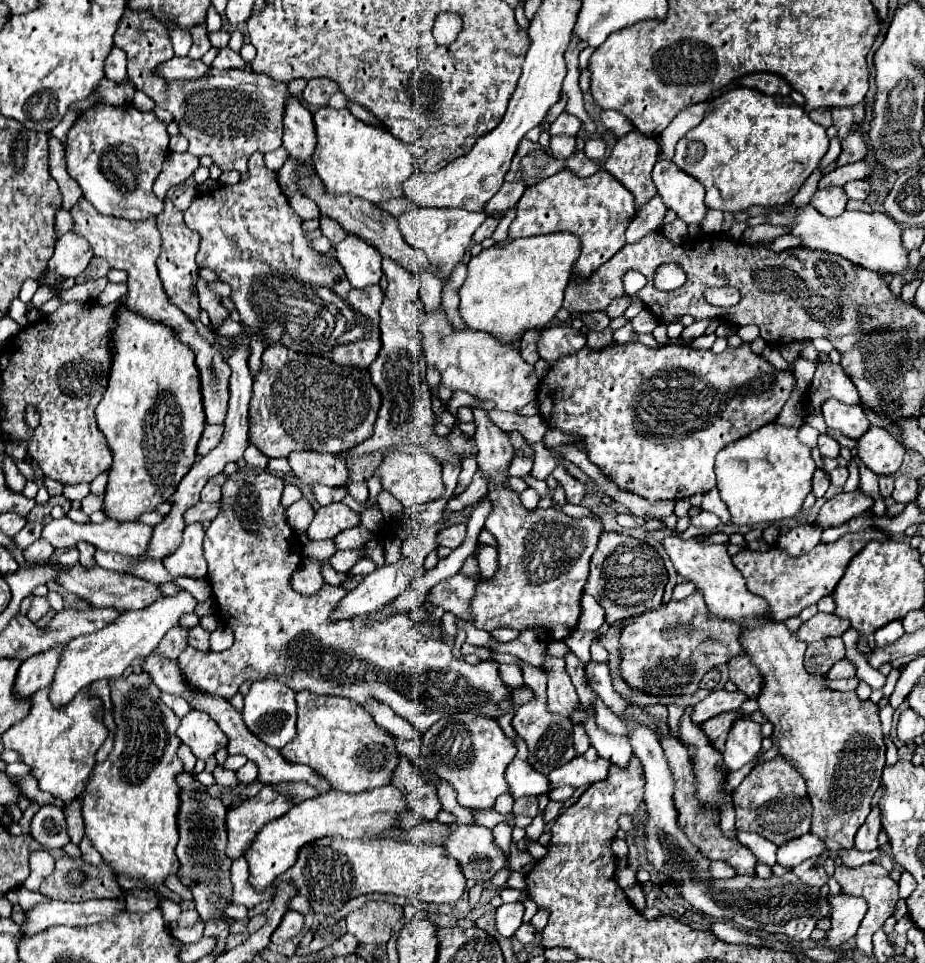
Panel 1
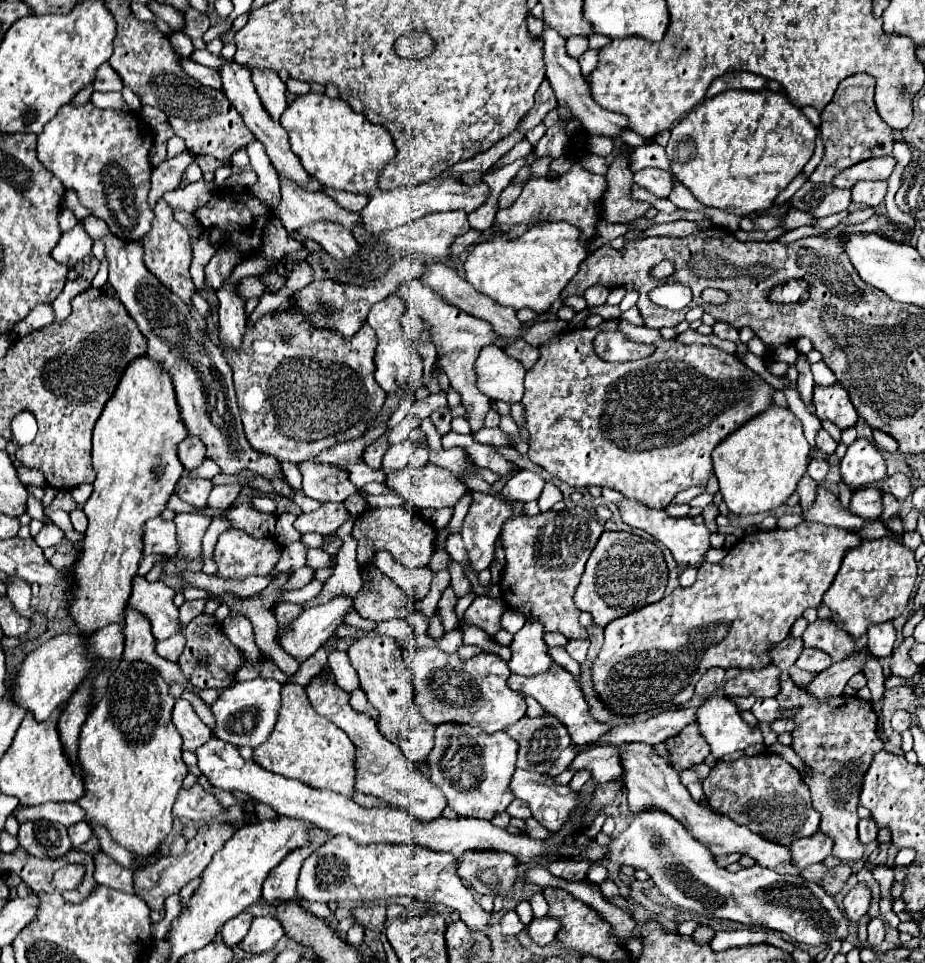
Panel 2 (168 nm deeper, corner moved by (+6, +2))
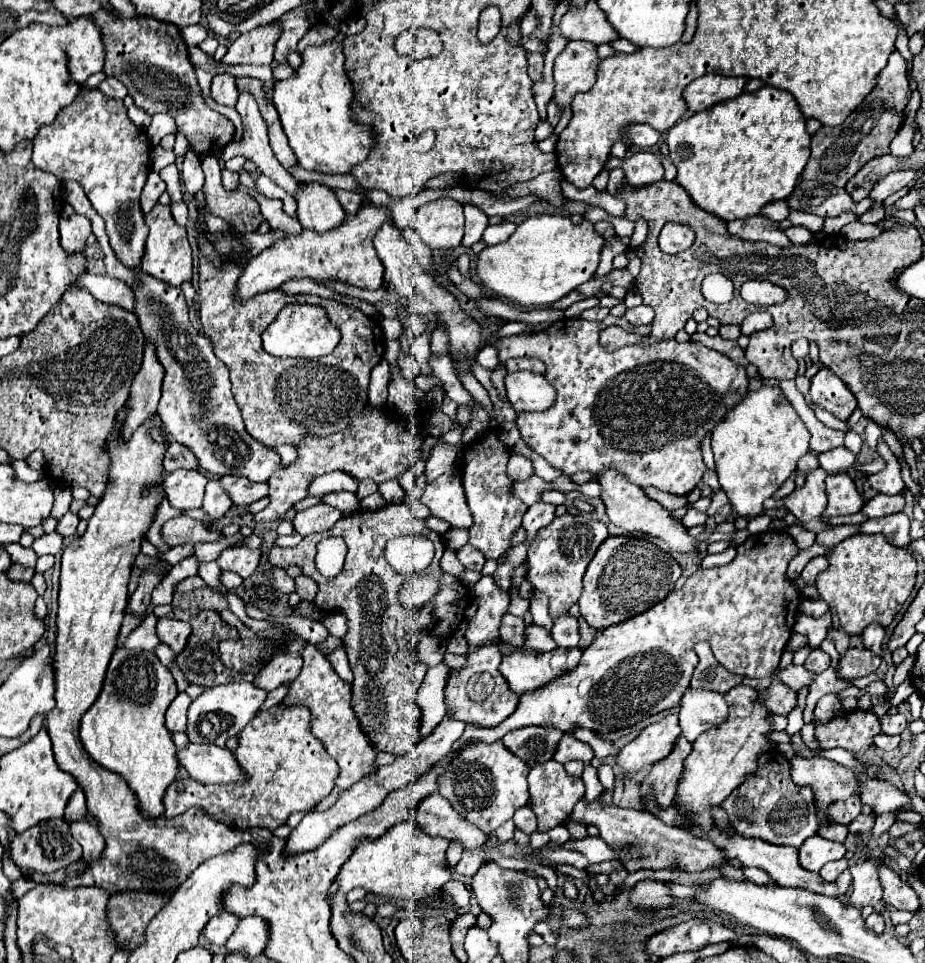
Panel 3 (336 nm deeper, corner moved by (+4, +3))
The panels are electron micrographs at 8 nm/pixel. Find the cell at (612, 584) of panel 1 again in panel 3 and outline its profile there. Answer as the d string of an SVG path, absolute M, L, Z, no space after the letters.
M608 537L584 573L584 591L578 601L580 613L596 631L618 625L666 599L674 591L680 573L682 569L676 559L652 541Z

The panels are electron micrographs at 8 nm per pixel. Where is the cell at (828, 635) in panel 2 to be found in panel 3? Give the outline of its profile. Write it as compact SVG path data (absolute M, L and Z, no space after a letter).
M848 649L846 655L840 659L840 675L844 679L866 677L874 673L880 665L880 657L870 653L870 649Z

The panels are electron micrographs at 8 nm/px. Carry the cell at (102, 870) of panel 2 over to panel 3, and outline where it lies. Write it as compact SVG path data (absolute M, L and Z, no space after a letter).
M66 819L66 823L68 823L72 837L82 845L86 859L94 859L102 853L104 841L102 841L102 835L98 833L98 829L92 823L88 823L86 819L80 819L80 821L68 821Z

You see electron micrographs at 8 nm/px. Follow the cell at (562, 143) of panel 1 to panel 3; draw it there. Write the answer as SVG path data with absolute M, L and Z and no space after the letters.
M570 41L554 61L554 101L568 107L578 91L592 89L598 63L600 59L594 43Z

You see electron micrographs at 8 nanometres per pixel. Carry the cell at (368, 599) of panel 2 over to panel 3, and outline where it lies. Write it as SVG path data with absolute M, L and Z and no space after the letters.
M328 613L326 617L322 617L322 625L330 631L330 635L334 637L342 637L346 633L346 619L340 617L340 613Z

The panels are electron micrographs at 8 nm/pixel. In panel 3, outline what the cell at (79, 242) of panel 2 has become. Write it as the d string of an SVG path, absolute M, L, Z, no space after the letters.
M70 215L70 217L60 217L60 245L70 251L84 251L86 239L92 233L90 221L84 215Z

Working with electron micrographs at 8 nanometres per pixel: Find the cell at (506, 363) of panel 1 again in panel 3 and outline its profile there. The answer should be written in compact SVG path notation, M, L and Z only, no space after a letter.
M516 371L506 375L506 395L514 409L520 411L546 411L554 405L556 391L544 379L544 375L536 375L532 371Z

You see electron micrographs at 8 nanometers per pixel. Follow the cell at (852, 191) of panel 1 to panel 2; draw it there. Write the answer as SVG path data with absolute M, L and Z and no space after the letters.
M862 180L862 182L856 182L850 192L852 192L852 200L858 204L878 206L886 194L886 182L884 180L880 180L880 182Z

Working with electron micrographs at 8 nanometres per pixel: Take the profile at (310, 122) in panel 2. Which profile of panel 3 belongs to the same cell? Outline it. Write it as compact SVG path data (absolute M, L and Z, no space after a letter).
M326 41L318 47L306 47L302 53L302 65L294 69L294 75L284 81L274 83L274 93L272 93L272 103L278 109L282 129L288 137L288 145L292 147L298 165L302 165L308 171L320 171L320 173L350 173L350 169L358 163L362 163L370 149L374 147L374 131L366 125L358 125L350 119L352 115L352 83L346 77L344 71L344 55L342 55L342 45L332 41Z

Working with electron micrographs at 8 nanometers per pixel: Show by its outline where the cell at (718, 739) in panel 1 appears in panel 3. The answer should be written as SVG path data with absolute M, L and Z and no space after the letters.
M680 737L670 757L666 757L666 761L658 761L658 765L654 765L652 771L644 777L640 797L652 795L660 809L668 809L674 801L674 787L678 785L684 759L690 755L690 749L692 745L684 737Z

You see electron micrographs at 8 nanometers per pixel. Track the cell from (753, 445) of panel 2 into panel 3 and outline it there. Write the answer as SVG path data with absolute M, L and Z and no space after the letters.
M760 385L726 413L712 431L712 451L718 481L738 515L756 517L762 513L762 503L782 487L796 471L796 461L808 453L808 439L806 425L780 387Z

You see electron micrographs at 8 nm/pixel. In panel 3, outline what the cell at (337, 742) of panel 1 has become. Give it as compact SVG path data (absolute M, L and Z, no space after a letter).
M280 705L268 709L266 713L258 713L242 729L242 733L238 737L238 747L232 751L232 755L236 757L246 779L238 781L238 783L228 783L228 785L204 785L194 779L176 779L166 789L164 815L170 819L170 817L184 813L190 807L202 807L202 809L206 809L206 813L210 813L210 817L214 817L216 821L224 821L226 825L232 825L238 829L266 827L266 829L274 831L276 827L286 823L290 813L310 811L318 801L322 801L334 789L334 779L338 775L338 767L334 765L334 759L322 749L322 743L310 733L308 715L310 713L306 707L280 709Z

